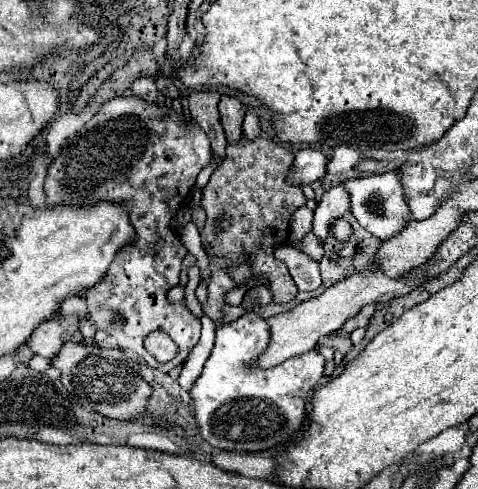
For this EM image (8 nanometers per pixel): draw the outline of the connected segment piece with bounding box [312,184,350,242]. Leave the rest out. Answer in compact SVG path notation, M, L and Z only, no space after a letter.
M342 184L326 190L324 196L322 196L322 202L314 210L312 232L324 242L328 232L330 232L330 224L334 220L342 218L342 214L348 212L348 210L350 210L350 196L348 196L348 192Z

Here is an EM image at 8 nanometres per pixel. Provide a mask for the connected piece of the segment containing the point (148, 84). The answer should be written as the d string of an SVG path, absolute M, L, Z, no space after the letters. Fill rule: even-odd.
M138 78L134 84L132 84L132 94L140 100L148 100L148 102L156 102L158 98L158 88L154 86L154 80L152 78Z

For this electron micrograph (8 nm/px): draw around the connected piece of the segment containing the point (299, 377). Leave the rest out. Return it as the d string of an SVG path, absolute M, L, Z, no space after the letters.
M246 312L232 324L216 328L214 350L188 392L200 434L210 446L236 452L260 452L274 444L290 442L292 434L302 428L306 400L322 378L326 360L312 350L268 370L248 366L268 346L269 339L269 326L256 312Z

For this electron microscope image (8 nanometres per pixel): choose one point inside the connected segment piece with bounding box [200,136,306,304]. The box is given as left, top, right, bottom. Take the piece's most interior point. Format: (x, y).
(248, 204)

